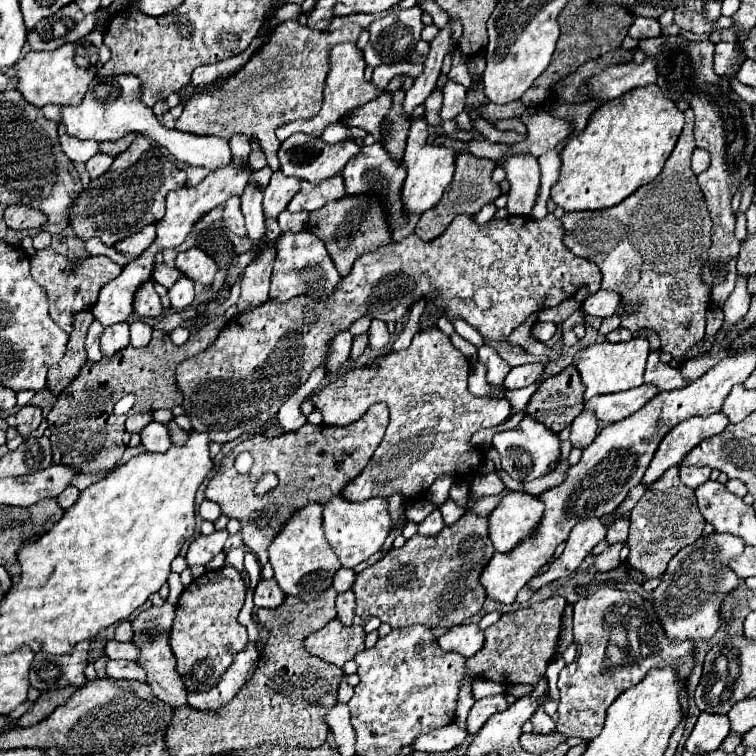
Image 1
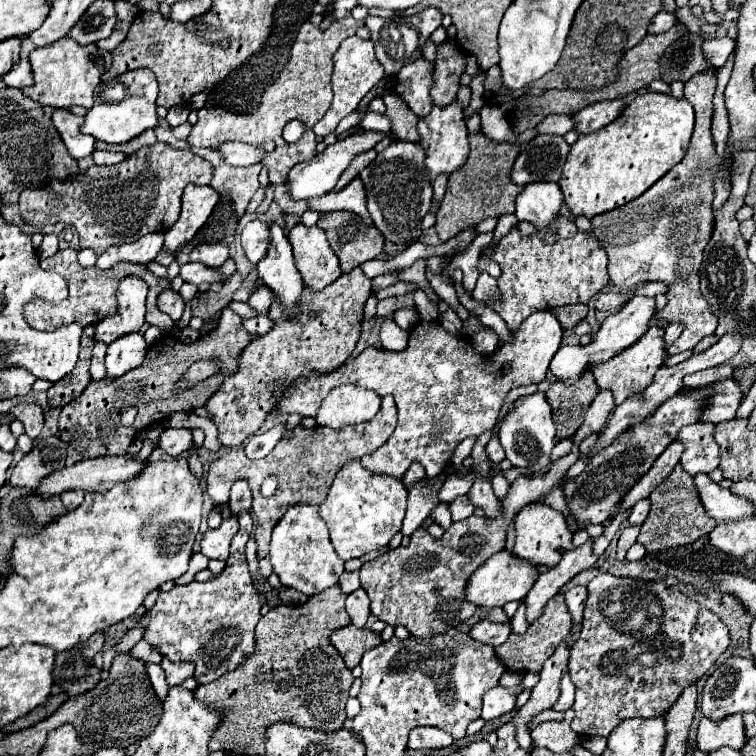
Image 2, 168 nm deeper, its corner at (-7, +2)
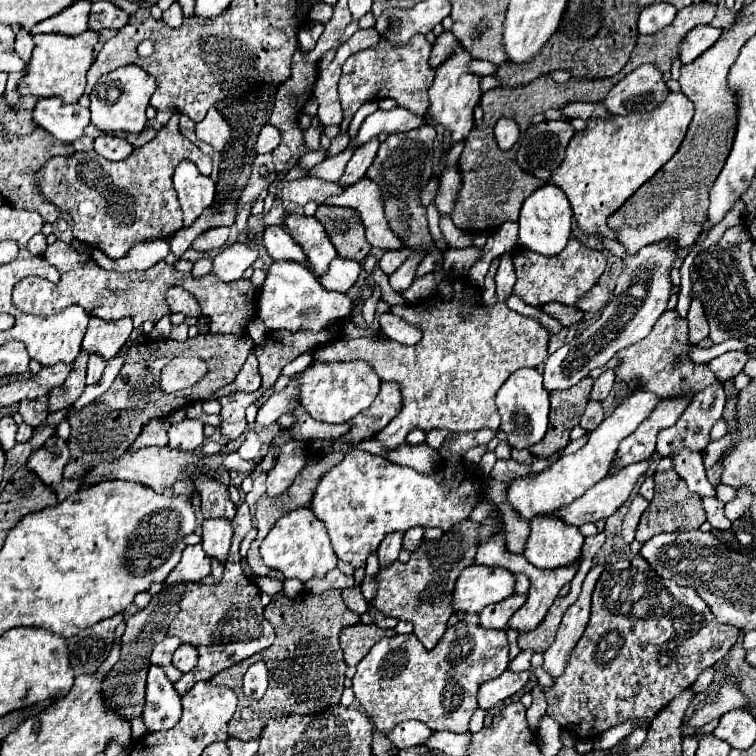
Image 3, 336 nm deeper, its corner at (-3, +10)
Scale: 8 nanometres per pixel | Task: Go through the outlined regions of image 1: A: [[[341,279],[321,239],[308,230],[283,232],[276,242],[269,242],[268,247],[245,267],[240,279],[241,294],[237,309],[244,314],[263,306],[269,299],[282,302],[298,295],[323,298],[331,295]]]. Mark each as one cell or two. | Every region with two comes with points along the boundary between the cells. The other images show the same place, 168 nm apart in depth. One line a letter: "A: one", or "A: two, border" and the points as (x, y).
A: two, border (276, 242), (274, 247), (275, 257), (269, 280), (270, 298)

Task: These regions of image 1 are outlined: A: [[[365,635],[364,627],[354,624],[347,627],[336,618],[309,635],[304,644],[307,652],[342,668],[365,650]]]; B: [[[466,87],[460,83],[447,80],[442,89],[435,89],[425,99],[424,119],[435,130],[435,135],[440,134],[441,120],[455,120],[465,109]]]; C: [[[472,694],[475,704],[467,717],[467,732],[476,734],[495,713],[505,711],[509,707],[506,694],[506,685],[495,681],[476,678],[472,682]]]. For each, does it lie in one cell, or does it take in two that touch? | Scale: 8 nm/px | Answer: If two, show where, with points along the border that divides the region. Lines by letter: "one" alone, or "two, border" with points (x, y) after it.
A: one
B: two, border (442, 89), (439, 111), (439, 116), (442, 119)
C: two, border (504, 694), (495, 693), (475, 700)

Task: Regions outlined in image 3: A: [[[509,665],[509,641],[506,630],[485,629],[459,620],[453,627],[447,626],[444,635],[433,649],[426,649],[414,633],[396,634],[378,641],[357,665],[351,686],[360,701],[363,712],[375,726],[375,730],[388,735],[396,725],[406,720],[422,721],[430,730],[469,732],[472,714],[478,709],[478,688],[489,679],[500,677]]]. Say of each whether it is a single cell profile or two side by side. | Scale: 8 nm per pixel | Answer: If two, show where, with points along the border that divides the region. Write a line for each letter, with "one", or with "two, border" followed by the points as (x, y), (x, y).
A: one

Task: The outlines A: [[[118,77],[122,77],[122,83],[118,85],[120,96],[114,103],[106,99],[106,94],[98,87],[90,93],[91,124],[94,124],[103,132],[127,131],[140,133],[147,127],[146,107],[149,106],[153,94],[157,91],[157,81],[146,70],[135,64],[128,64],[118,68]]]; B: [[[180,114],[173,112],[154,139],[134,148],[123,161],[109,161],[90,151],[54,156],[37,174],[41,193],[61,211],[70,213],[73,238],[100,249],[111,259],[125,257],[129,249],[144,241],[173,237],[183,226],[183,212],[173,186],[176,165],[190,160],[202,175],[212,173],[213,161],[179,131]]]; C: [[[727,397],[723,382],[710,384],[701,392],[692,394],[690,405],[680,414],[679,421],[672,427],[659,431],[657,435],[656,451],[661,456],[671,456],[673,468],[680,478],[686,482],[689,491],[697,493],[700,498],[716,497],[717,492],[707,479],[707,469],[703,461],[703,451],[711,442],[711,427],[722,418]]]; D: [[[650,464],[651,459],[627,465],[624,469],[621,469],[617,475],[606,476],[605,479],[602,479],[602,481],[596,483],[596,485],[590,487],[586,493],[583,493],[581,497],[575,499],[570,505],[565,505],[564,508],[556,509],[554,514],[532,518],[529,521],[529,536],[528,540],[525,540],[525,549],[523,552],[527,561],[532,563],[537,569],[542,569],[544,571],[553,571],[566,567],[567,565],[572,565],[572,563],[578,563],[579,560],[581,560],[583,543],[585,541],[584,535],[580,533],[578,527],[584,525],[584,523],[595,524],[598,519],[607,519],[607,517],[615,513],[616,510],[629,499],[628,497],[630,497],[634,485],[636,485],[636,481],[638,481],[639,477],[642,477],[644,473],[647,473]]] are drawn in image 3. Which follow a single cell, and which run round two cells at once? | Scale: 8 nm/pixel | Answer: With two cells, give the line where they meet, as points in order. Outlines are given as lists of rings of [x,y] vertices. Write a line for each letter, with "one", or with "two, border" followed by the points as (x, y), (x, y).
A: one
B: one
C: two, border (702, 452), (690, 448), (681, 448), (671, 456)
D: two, border (551, 515), (564, 521), (577, 527)

